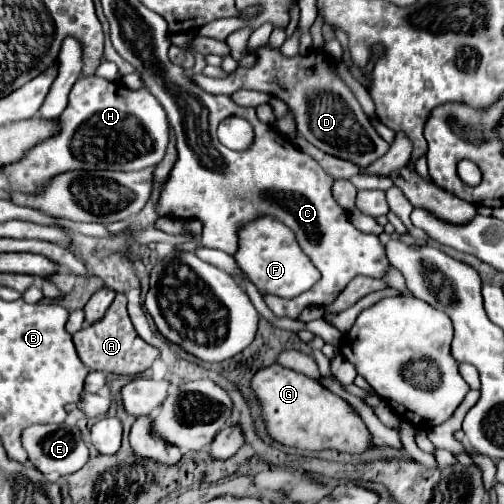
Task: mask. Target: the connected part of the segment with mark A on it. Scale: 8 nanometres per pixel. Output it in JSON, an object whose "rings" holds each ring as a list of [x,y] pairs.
{"rings":[[[115,295],[115,301],[107,309],[105,317],[73,335],[73,343],[77,349],[79,359],[91,369],[91,371],[103,371],[103,373],[117,373],[117,375],[135,375],[145,371],[153,359],[159,357],[159,349],[145,343],[133,329],[131,319],[127,315],[127,301],[125,295]]]}

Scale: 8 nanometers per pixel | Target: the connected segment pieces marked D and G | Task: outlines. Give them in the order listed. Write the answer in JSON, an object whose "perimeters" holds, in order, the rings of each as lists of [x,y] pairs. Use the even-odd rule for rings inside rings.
{"perimeters":[[[[263,47],[257,51],[257,63],[251,69],[237,69],[231,73],[231,77],[225,77],[225,79],[193,75],[193,81],[197,81],[197,85],[201,85],[207,93],[231,95],[241,87],[271,93],[277,99],[283,99],[293,109],[297,117],[299,135],[303,135],[309,143],[313,143],[317,149],[329,155],[351,161],[359,167],[367,167],[389,149],[389,143],[385,143],[377,135],[377,131],[371,127],[369,117],[363,113],[355,95],[331,71],[333,59],[323,55],[327,53],[309,51],[307,55],[297,55],[293,59],[287,59],[277,49],[273,51],[269,47]]],[[[273,363],[251,377],[251,391],[259,401],[267,435],[281,445],[301,451],[335,449],[349,455],[361,455],[375,447],[373,435],[355,409],[325,389],[317,379]]]]}

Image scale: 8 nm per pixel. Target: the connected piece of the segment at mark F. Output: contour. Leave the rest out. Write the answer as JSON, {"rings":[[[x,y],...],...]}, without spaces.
{"rings":[[[261,217],[241,229],[235,261],[243,269],[243,273],[257,285],[259,293],[273,293],[279,297],[297,297],[303,291],[311,289],[321,277],[309,257],[301,253],[293,231],[273,217]]]}

